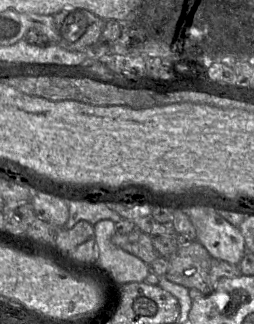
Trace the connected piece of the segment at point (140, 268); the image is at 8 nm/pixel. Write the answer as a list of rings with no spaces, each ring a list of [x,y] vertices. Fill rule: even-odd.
[[[101,220],[93,225],[97,244],[97,260],[119,284],[144,282],[150,266],[136,256],[116,247],[111,242],[115,222]]]

